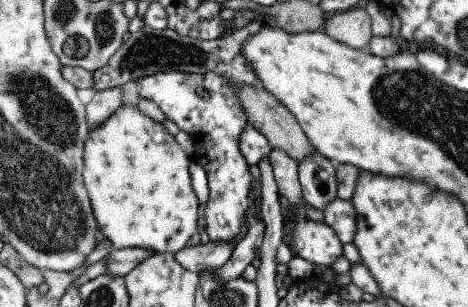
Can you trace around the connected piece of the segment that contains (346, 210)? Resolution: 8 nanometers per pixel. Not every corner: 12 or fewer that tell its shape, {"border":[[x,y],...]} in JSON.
{"border":[[335,197],[322,208],[327,223],[345,244],[356,231],[350,200]]}

